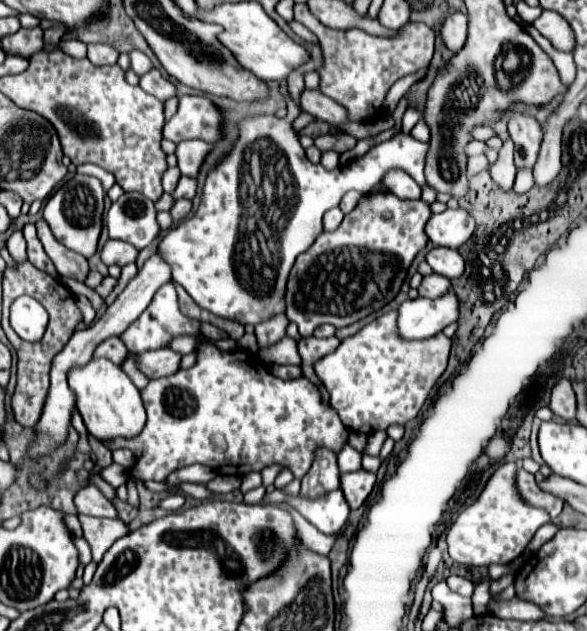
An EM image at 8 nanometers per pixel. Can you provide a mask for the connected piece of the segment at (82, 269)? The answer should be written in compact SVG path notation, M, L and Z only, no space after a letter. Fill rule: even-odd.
M42 217L36 221L36 229L38 229L38 239L44 245L46 255L52 259L58 275L66 275L66 277L74 277L78 281L84 281L84 277L88 275L88 261L86 261L86 257L82 257L80 253L64 247L52 235L48 223Z

